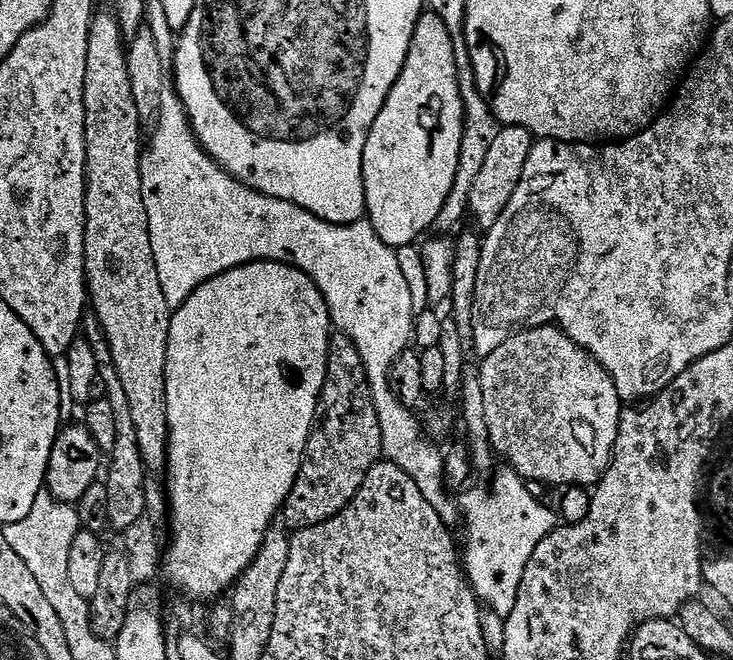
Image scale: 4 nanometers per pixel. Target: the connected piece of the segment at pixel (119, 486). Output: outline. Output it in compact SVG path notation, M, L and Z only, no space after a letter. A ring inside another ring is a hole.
M85 317L82 325L84 338L94 352L95 362L100 370L100 376L106 382L107 400L114 406L114 418L123 421L118 426L118 442L114 442L114 450L106 464L106 483L108 485L108 509L110 510L109 525L113 529L125 530L138 518L142 517L146 509L147 490L150 483L150 473L144 465L142 450L138 450L138 434L134 432L134 418L130 411L130 401L126 389L122 386L122 378L118 378L118 370L113 364L113 354L109 348L108 339L104 336L101 324L96 317Z

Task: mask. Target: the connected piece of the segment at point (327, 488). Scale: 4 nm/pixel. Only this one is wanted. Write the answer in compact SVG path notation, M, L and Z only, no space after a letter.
M333 335L332 345L328 348L328 377L324 383L324 392L320 396L318 423L313 427L312 437L308 440L304 465L301 466L298 478L290 490L288 501L284 503L282 520L289 524L289 529L299 530L313 528L334 518L356 497L362 482L366 482L370 470L380 463L383 454L382 426L378 424L375 404L368 392L368 378L364 373L362 358L347 336Z

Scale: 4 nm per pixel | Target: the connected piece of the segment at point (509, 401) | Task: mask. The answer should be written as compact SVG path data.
M555 326L527 328L514 334L494 354L478 364L482 382L482 402L486 402L486 426L490 426L492 451L519 476L536 484L595 486L612 465L620 429L622 401L614 378L582 346L578 346Z

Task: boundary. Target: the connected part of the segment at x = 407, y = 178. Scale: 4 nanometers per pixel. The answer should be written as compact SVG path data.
M425 10L418 18L414 28L414 38L410 42L410 50L406 54L406 62L402 66L402 74L398 74L398 82L390 90L370 134L366 138L366 150L362 158L362 178L364 179L364 189L366 190L366 206L368 211L366 219L368 223L374 226L378 238L386 242L386 246L403 250L407 244L412 244L427 228L431 229L436 223L438 214L442 214L442 206L446 206L446 198L450 198L450 190L454 186L454 180L458 174L458 160L462 154L462 134L464 133L464 103L460 93L460 75L458 66L455 64L454 42L451 41L449 30L446 23L438 16L436 12Z

